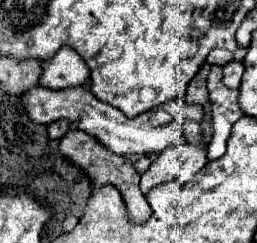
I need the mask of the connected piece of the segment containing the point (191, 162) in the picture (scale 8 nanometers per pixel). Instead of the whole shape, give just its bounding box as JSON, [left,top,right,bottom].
[140,145,206,195]

